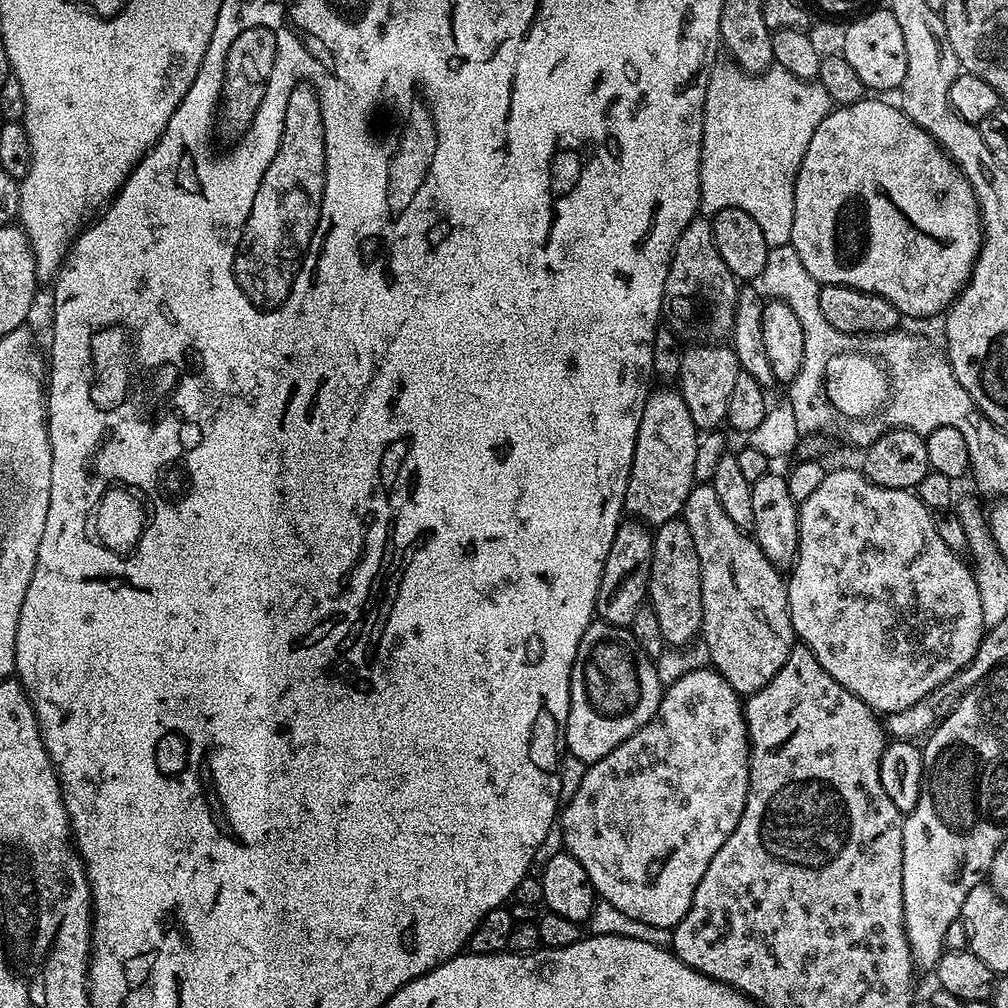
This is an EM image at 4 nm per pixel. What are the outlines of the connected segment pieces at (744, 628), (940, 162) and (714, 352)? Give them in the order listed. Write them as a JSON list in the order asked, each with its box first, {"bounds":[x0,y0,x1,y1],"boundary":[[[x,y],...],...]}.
[{"bounds":[682,483,797,694],"boundary":[[[697,483],[690,490],[684,503],[682,518],[686,526],[690,526],[690,534],[694,537],[694,550],[698,550],[700,563],[700,581],[702,582],[702,641],[708,647],[711,667],[719,672],[735,692],[751,694],[762,690],[778,670],[790,658],[792,645],[797,643],[796,632],[790,622],[788,609],[788,585],[781,569],[775,568],[762,554],[755,540],[747,531],[741,530],[730,522],[726,510],[722,510],[722,502],[718,502],[718,494],[714,494],[711,483]]]},{"bounds":[791,98,982,316],"boundary":[[[863,98],[853,104],[833,107],[831,112],[818,122],[818,130],[814,130],[814,138],[810,138],[810,146],[806,146],[806,158],[802,158],[802,166],[798,170],[798,178],[794,186],[794,230],[792,231],[791,246],[798,252],[802,265],[810,276],[823,286],[837,284],[853,288],[859,292],[869,292],[875,296],[886,298],[901,314],[908,316],[936,316],[947,309],[956,299],[961,288],[968,282],[968,275],[980,252],[982,239],[982,225],[980,223],[980,209],[976,206],[976,199],[971,186],[960,169],[953,164],[951,158],[941,150],[934,138],[922,130],[895,103],[887,104],[884,98]]]},{"bounds":[678,343,740,430],"boundary":[[[697,343],[683,349],[678,390],[686,402],[686,410],[690,410],[690,418],[694,418],[697,429],[716,430],[727,421],[730,393],[740,372],[740,363],[731,347]]]}]

